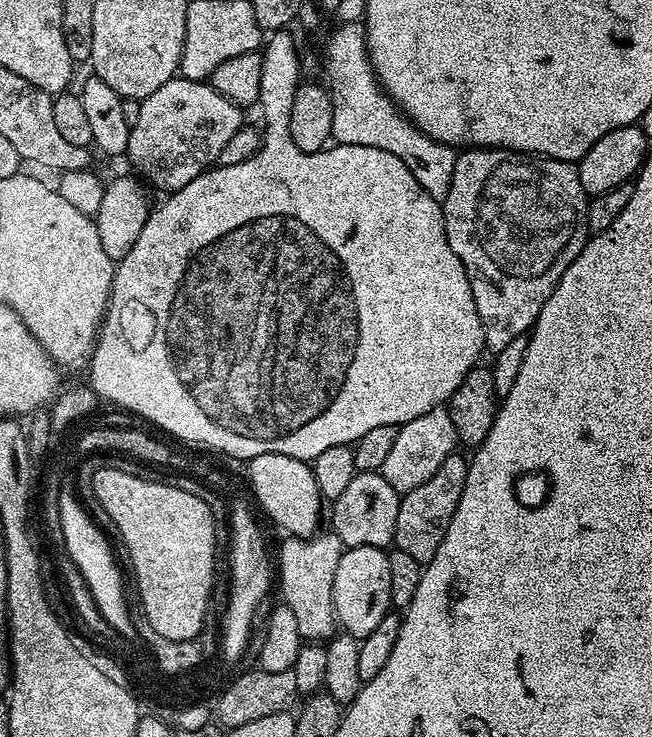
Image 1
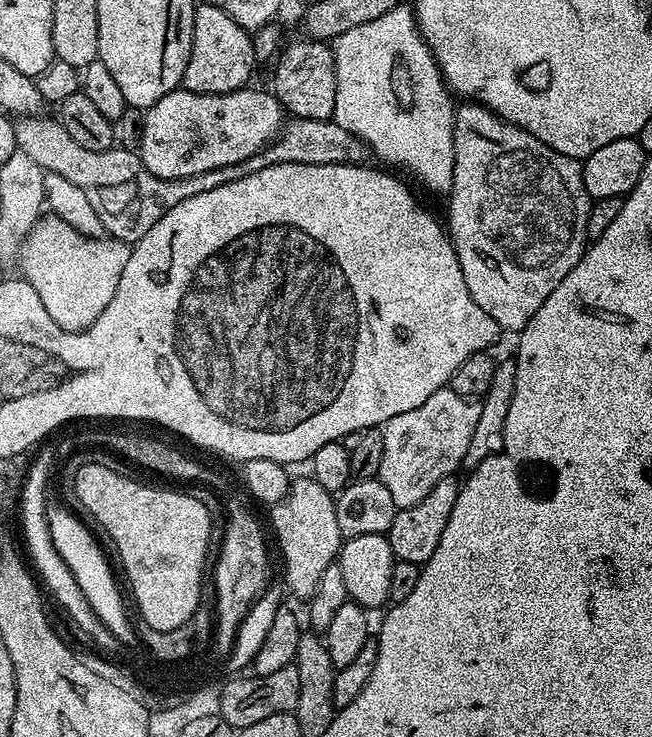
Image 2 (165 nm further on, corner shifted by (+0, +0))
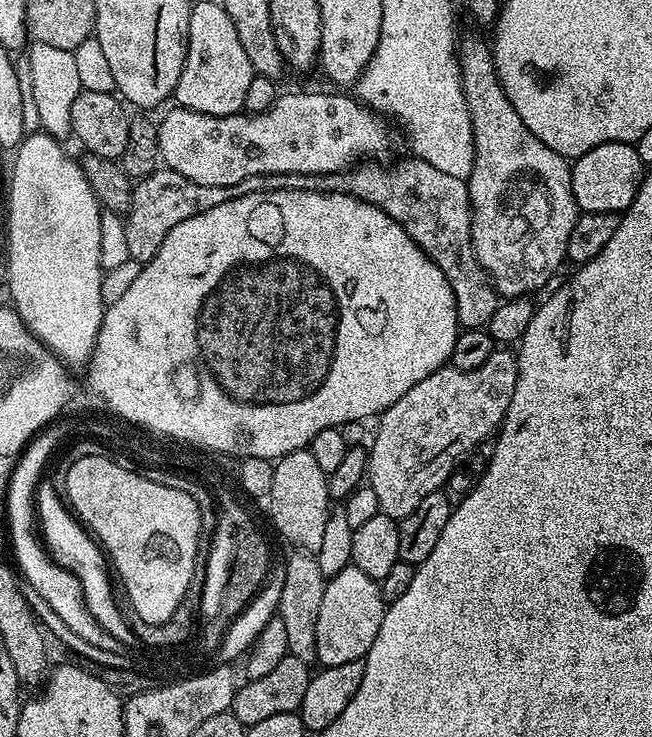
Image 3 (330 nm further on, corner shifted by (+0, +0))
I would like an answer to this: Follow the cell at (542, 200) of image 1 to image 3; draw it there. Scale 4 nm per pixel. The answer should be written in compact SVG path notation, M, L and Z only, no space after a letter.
M468 32L465 36L463 33L458 40L458 52L460 85L462 86L462 94L468 103L472 129L474 130L474 166L467 178L470 206L472 207L472 245L474 246L474 254L478 258L480 265L488 271L488 277L491 278L493 286L495 286L497 293L501 297L528 298L533 295L531 292L538 291L559 270L560 263L565 263L568 254L568 243L570 242L570 230L574 230L574 222L578 215L576 199L572 193L572 169L565 157L559 156L554 150L550 150L550 146L546 146L546 142L539 140L526 126L526 122L522 122L522 118L518 118L518 114L514 110L506 90L500 85L500 79L496 73L496 63L492 61L492 49L485 37L483 40L482 37L474 32Z

